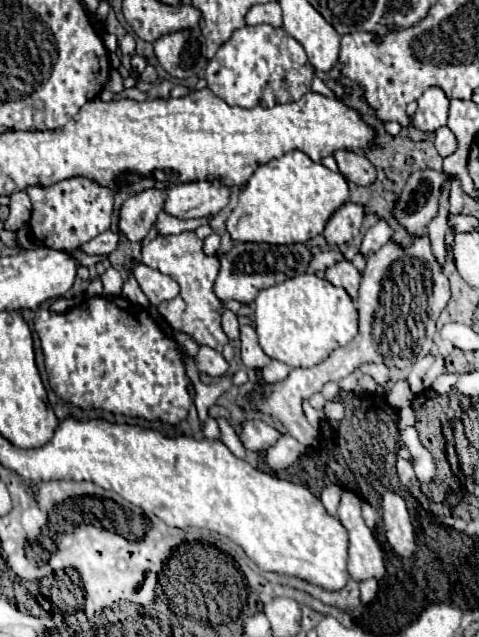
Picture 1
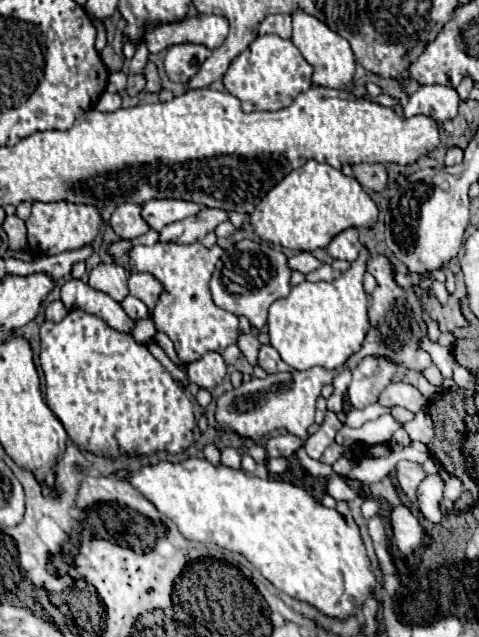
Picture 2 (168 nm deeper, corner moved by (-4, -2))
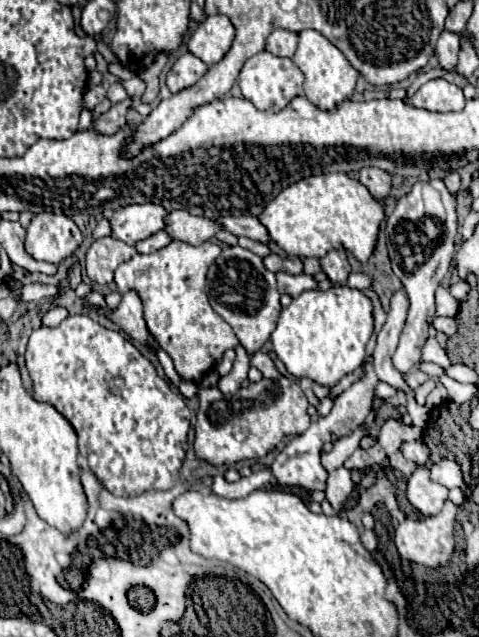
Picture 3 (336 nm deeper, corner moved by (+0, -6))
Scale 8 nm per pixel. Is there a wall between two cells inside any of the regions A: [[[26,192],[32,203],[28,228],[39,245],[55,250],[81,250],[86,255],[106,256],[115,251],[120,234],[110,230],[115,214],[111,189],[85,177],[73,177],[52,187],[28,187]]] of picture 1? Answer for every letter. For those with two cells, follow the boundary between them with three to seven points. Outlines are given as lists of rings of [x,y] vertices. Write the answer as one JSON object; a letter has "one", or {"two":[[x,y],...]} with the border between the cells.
{"A":{"two":[[109,230],[103,230],[97,236],[93,236],[78,249]]}}

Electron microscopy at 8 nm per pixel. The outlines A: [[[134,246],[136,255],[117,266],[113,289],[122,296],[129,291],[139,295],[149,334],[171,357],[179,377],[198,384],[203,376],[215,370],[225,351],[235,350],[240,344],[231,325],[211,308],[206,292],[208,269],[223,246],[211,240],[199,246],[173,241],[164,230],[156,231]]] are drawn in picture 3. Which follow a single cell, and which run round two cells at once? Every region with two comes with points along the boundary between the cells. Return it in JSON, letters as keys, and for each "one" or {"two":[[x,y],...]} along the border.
{"A":{"two":[[171,242],[153,252],[136,253]]}}

